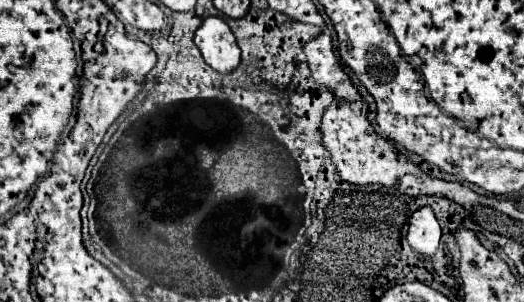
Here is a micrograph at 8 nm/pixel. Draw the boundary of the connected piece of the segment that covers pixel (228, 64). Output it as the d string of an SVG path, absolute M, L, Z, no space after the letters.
M207 18L195 32L205 62L221 74L233 72L241 64L241 50L231 28L221 18Z

